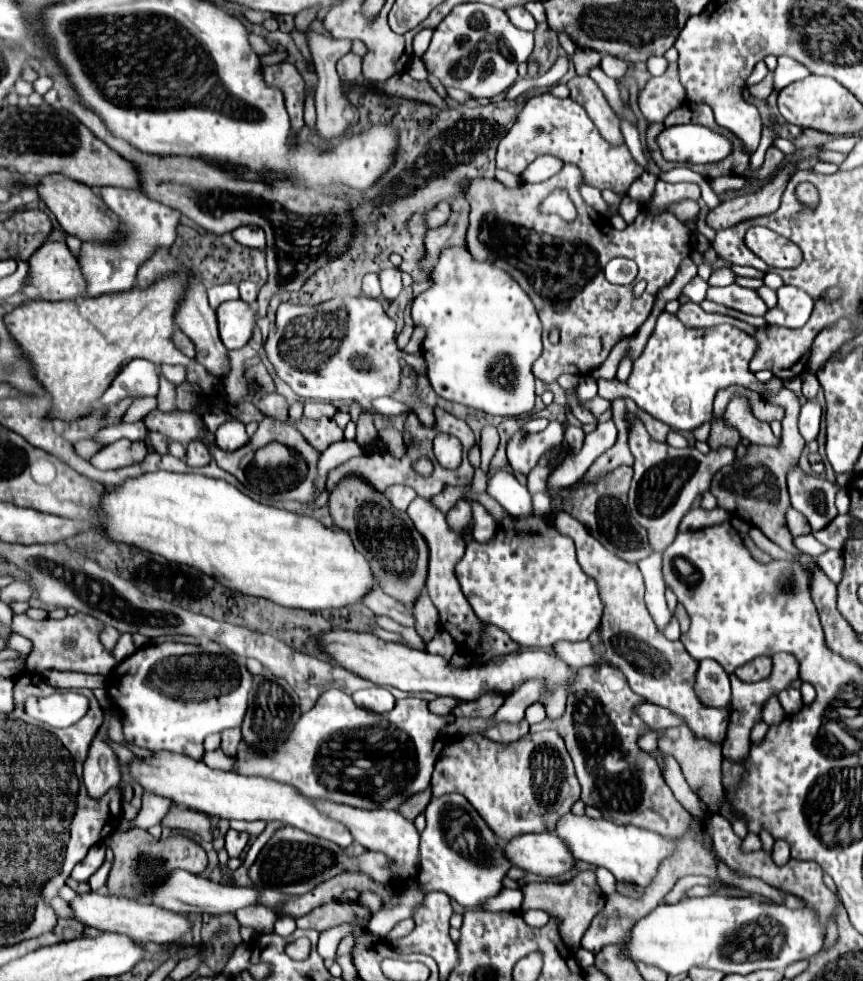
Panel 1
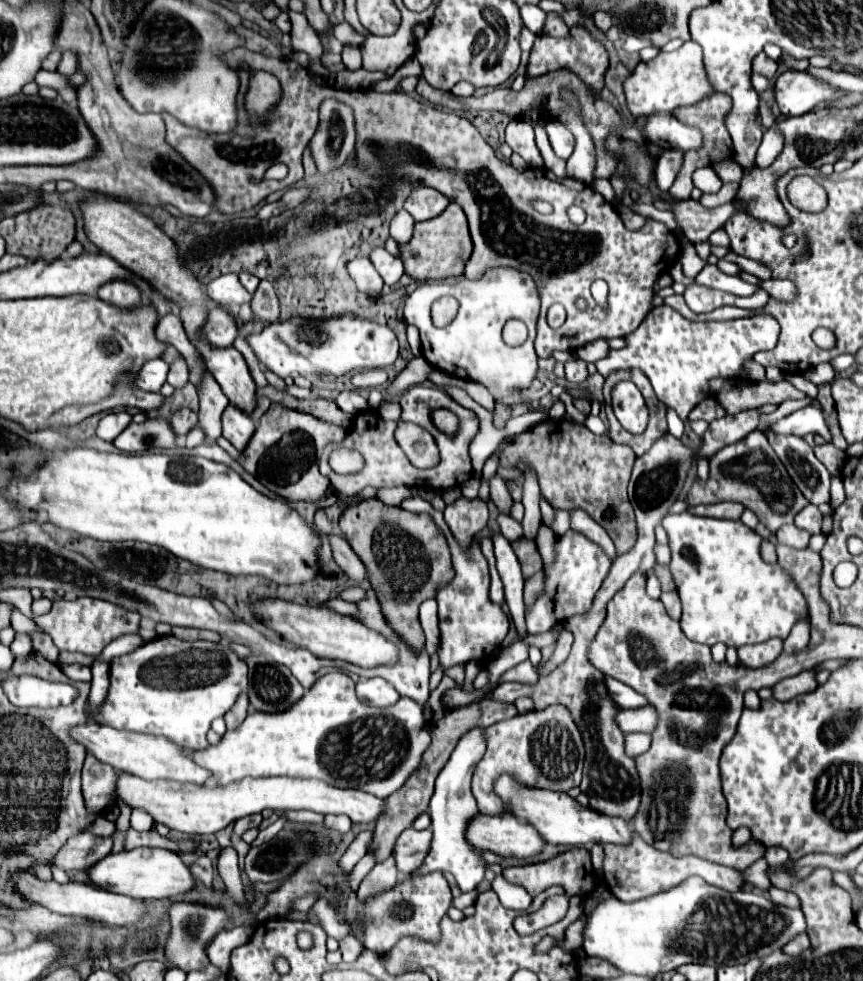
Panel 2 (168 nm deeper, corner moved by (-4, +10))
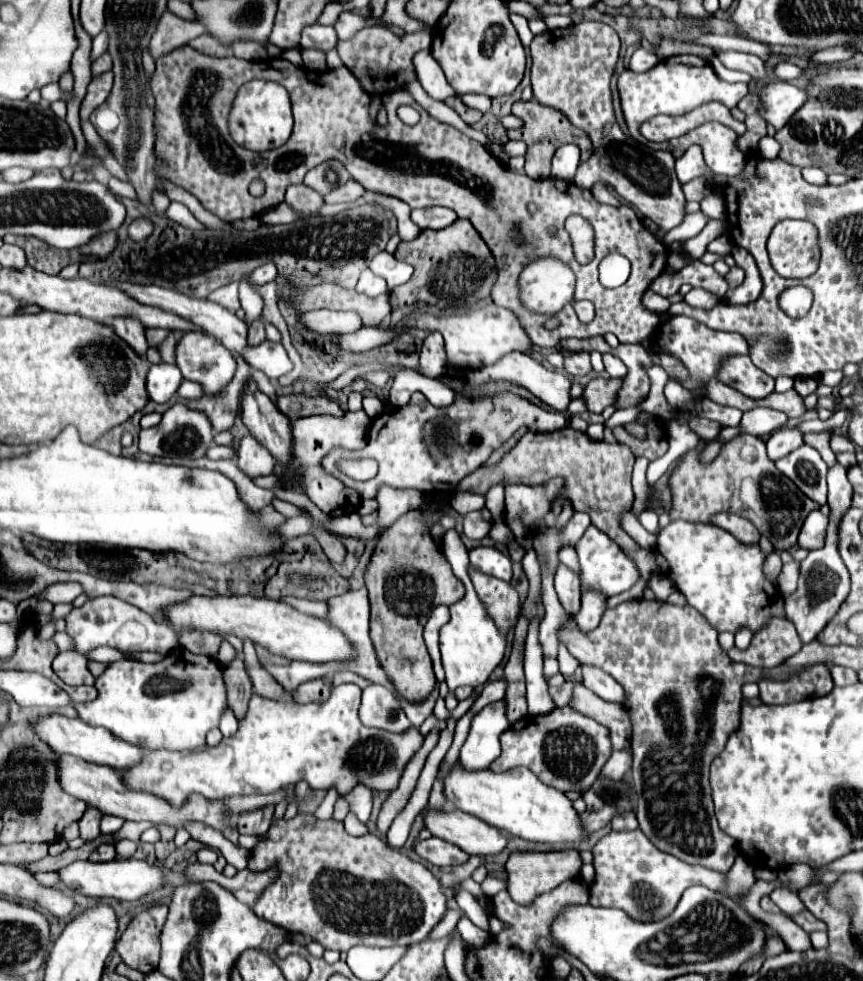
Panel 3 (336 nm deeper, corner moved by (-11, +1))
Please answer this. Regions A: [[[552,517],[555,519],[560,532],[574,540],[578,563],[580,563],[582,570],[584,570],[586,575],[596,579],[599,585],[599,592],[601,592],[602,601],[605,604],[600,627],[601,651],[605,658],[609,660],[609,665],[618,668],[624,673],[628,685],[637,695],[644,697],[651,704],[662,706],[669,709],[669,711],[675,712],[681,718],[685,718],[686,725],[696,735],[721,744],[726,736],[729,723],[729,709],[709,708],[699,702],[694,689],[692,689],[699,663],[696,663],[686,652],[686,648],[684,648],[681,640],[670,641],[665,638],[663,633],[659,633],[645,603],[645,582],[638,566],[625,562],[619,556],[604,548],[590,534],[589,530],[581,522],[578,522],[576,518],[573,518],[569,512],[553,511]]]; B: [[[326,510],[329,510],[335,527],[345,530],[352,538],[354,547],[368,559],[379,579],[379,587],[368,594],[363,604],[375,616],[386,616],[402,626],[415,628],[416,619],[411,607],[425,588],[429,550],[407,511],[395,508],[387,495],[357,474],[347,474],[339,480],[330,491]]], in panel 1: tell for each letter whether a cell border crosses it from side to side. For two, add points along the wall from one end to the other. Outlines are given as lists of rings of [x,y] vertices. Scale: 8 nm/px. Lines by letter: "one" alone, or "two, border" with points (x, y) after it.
A: one
B: two, border (378, 588), (394, 597), (410, 607)

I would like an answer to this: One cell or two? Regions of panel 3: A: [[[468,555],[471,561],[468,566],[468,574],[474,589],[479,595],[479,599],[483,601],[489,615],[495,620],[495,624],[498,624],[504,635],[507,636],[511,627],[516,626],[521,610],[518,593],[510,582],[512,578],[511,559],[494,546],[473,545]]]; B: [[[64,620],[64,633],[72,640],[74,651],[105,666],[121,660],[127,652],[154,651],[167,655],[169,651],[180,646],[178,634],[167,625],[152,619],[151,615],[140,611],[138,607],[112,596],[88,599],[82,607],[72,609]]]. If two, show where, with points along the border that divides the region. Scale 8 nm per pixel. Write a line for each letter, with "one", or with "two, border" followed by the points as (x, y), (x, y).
A: two, border (470, 564), (473, 563), (484, 572), (509, 582)
B: two, border (124, 653), (121, 650), (104, 645), (92, 650), (86, 656)

